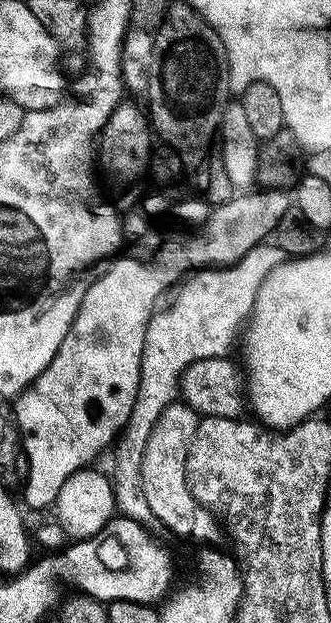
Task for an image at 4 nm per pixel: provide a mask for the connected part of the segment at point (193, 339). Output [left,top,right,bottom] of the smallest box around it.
[113,243,285,528]

